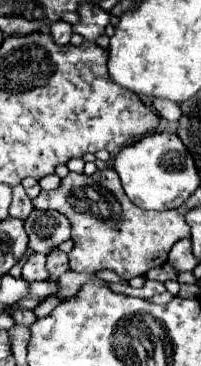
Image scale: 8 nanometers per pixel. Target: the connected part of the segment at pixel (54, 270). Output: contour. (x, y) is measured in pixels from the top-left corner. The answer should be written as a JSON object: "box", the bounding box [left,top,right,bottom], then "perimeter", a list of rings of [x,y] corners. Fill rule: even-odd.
{"box":[47,250,69,278],"perimeter":[[[53,250],[51,254],[47,254],[47,272],[53,278],[59,278],[67,270],[69,270],[69,258],[63,250]]]}

